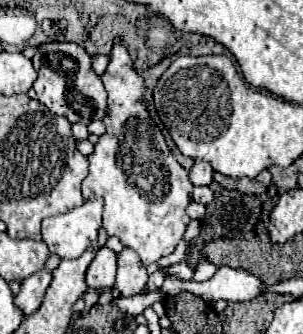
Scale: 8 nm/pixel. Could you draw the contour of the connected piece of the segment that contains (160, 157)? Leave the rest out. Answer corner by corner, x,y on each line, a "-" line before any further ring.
113,44
109,54
109,66
105,74
101,76
105,90
109,94
107,100
107,116
103,116
105,134
99,136
97,144
93,146
93,152
87,156
89,160
89,174
83,180
83,198
93,200
101,196
105,200
105,212
103,212
103,228
109,236
117,236
123,246
133,248
145,266
157,262
161,256
167,256
175,250
179,240
183,238
183,232
191,218
187,216
185,208
191,202
193,184
189,180
189,172
175,160
173,152
169,150
163,132
151,122
151,116
147,112
147,106
143,102
145,96
145,82
143,76
135,72
133,60
127,54
127,48
123,44

